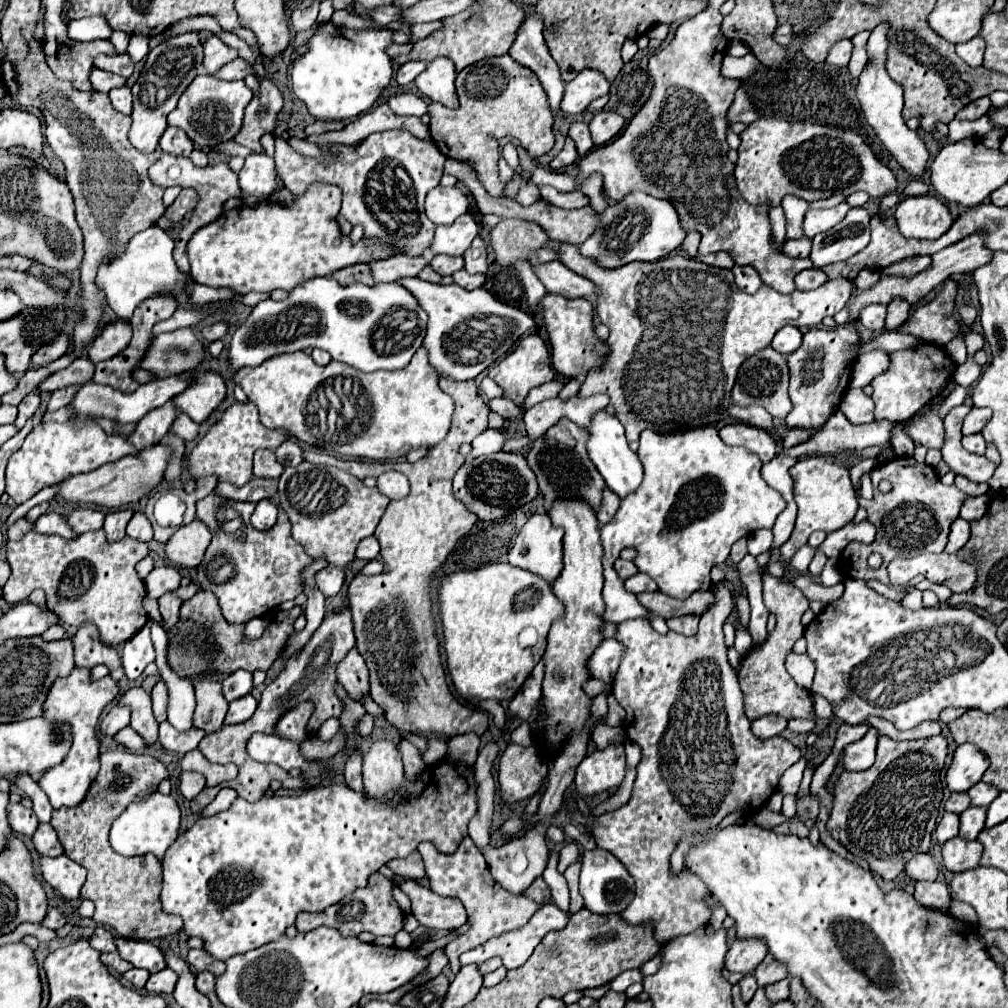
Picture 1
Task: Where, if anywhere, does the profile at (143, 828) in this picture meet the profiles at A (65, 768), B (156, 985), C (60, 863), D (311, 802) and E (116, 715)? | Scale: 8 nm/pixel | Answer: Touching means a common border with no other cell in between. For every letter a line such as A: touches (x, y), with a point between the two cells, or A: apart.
A: apart
B: apart
C: apart
D: touches (169, 847)
E: apart

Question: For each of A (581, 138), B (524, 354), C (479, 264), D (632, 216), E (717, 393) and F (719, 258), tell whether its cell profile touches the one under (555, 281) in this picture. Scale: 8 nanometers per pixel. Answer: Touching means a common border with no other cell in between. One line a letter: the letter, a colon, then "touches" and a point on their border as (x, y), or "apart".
A: apart
B: apart
C: apart
D: apart
E: touches (580, 275)
F: apart

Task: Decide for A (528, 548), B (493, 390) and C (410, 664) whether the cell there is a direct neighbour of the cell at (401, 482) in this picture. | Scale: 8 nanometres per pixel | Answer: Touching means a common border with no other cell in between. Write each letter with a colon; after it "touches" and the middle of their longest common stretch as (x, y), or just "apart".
A: apart
B: apart
C: touches (405, 476)

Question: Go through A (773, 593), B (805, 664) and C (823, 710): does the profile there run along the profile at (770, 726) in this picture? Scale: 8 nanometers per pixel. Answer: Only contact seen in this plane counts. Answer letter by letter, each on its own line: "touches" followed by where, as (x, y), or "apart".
A: touches (771, 713)
B: apart
C: apart

